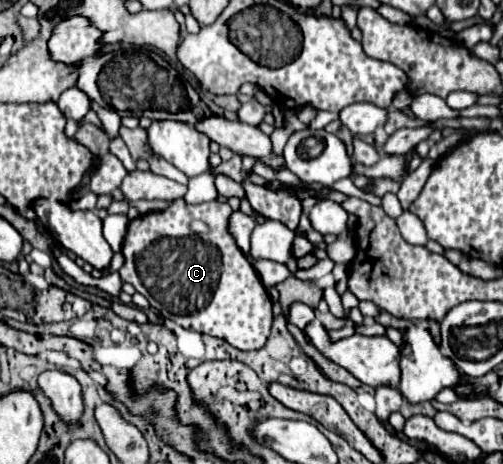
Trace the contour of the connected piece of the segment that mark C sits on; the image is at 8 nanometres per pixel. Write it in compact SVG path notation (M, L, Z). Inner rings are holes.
M175 199L163 211L139 215L129 223L125 233L121 249L125 263L119 269L119 275L123 281L131 283L143 297L147 297L149 305L165 319L175 321L183 329L213 335L225 339L237 349L251 351L265 345L273 321L273 311L271 299L257 271L235 245L233 237L227 233L227 217L231 215L231 211L233 209L229 207L229 203L219 199L201 205L189 205L185 199ZM195 221L201 221L205 225L201 233L195 233L191 229Z

